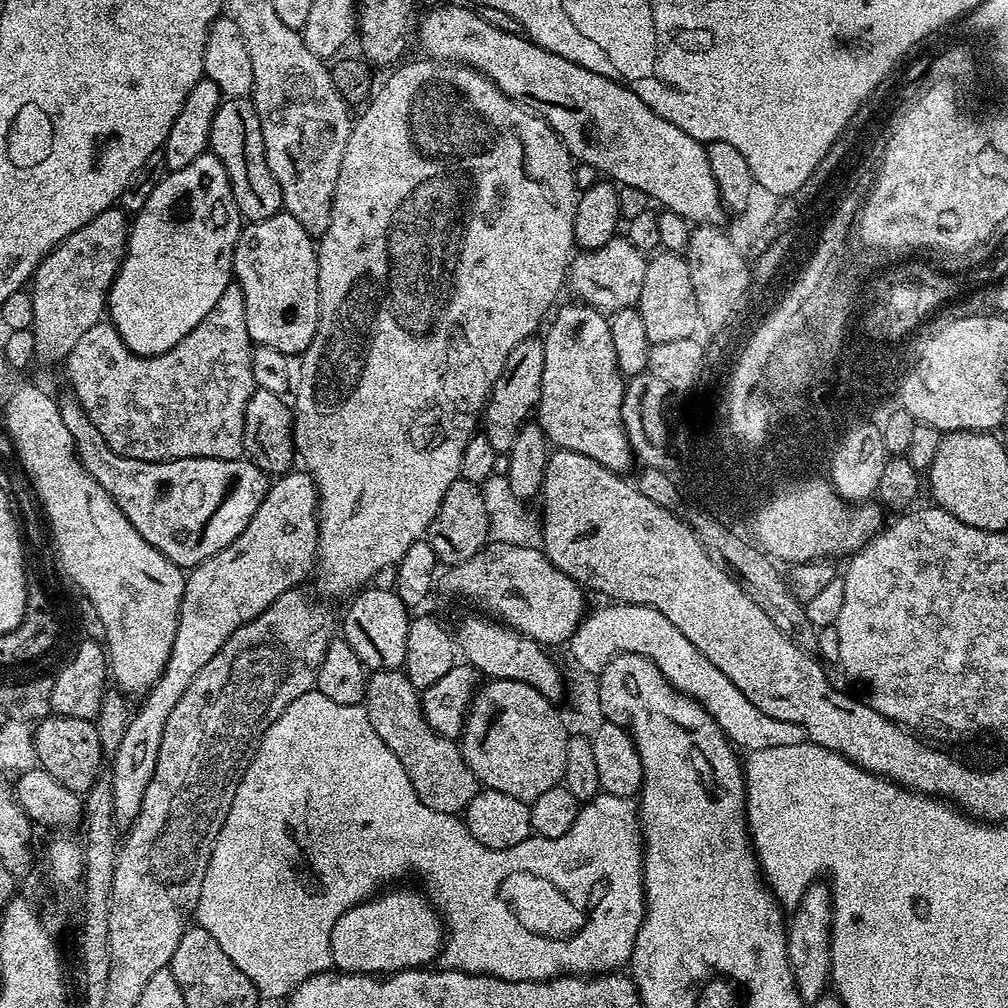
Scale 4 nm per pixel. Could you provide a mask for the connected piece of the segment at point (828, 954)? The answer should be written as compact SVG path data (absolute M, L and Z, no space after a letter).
M817 882L815 884L812 884L811 887L808 888L806 894L804 895L803 899L800 900L800 903L798 907L795 909L796 914L791 916L790 923L787 925L786 931L788 933L788 961L790 962L790 970L792 971L792 974L794 976L794 982L796 983L796 989L798 990L798 994L803 998L805 1005L810 1006L813 1002L816 1001L817 998L820 997L820 995L823 995L825 993L825 990L827 988L824 988L827 986L829 987L830 984L830 976L828 980L828 971L833 971L834 968L834 961L832 959L832 890L831 887L827 883L824 882Z

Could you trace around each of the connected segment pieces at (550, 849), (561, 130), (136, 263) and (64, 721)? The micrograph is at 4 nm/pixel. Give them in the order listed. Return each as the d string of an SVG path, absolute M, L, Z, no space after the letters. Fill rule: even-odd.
M315 690L290 702L290 706L282 710L270 730L266 730L266 734L260 739L260 746L252 755L250 766L237 786L230 812L226 814L226 820L222 822L222 828L214 842L206 874L202 878L202 894L198 898L194 920L199 927L206 930L206 934L214 937L218 946L222 946L222 951L230 957L230 962L234 962L234 966L238 966L238 970L242 970L242 974L246 974L246 978L250 978L256 988L262 986L259 992L261 997L265 1001L274 1002L274 994L282 994L286 998L286 990L293 992L314 974L329 971L333 967L330 934L334 922L338 922L338 918L346 914L346 910L369 899L381 886L403 881L400 879L408 871L417 872L424 879L423 891L446 925L442 961L444 960L443 967L453 972L497 976L500 980L545 982L555 980L557 976L591 978L597 974L612 974L631 961L638 930L644 921L644 842L635 799L601 792L581 807L574 826L570 826L570 830L562 834L562 838L542 838L533 834L513 848L487 848L473 838L459 815L451 816L438 810L430 810L430 806L426 806L416 797L414 786L402 762L398 762L394 750L390 750L390 746L386 746L386 742L382 742L382 738L374 734L374 726L370 726L368 710L364 704L341 706L339 702L326 698L326 694Z
M444 4L441 8L432 8L428 13L421 15L418 20L418 40L420 36L420 48L425 57L447 62L449 64L466 64L469 68L473 68L476 72L481 72L490 82L494 82L498 86L498 90L502 90L502 94L506 94L515 104L522 105L529 112L536 113L541 116L544 121L558 134L560 141L566 146L566 150L572 155L573 161L581 164L589 164L596 168L597 173L603 174L605 177L611 178L620 186L638 186L638 190L642 190L648 196L649 201L656 200L661 205L661 209L678 214L683 220L691 222L693 225L707 224L716 222L722 213L722 205L720 195L718 194L718 186L714 182L714 178L710 174L710 162L708 161L708 149L703 143L694 138L690 138L690 134L686 134L682 130L678 130L678 126L674 126L674 122L666 122L666 118L662 118L658 114L654 114L654 110L650 110L650 106L646 106L646 102L642 102L642 98L638 98L638 94L634 94L625 84L619 84L616 80L606 78L602 74L594 74L590 70L586 70L582 66L578 66L574 62L570 62L566 58L562 58L558 54L554 54L545 48L539 48L537 44L525 38L523 35L515 36L514 34L506 34L506 30L498 30L486 22L484 17L480 16L479 11L471 12L468 8L463 8L460 4Z
M211 151L203 152L198 158L194 158L194 162L190 162L190 166L182 166L182 170L168 172L165 175L154 190L154 194L150 194L150 198L146 198L146 206L142 206L142 210L135 213L134 219L131 221L128 249L124 252L124 261L121 262L112 288L108 291L107 319L116 327L122 342L126 342L126 346L131 352L139 356L166 354L166 350L178 346L178 342L182 342L182 338L186 338L186 334L190 334L190 330L194 330L194 326L198 326L198 322L202 322L202 318L206 318L206 314L210 314L210 310L214 310L218 298L222 298L222 294L234 280L232 255L234 254L234 246L240 237L241 227L242 217L234 202L234 194L230 186L230 178L226 174L226 166L219 158L213 156Z
M53 714L37 723L33 738L39 767L76 795L86 795L104 763L97 725L91 720Z

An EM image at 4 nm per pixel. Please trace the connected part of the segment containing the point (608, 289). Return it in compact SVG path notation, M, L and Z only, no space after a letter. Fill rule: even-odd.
M614 238L606 242L606 246L600 246L598 250L589 252L581 251L579 255L571 261L570 271L566 277L567 283L572 284L572 292L577 301L582 304L589 304L597 311L611 314L620 308L630 308L640 303L642 294L642 278L646 278L646 266L648 260L645 253L639 252L636 247L626 238Z

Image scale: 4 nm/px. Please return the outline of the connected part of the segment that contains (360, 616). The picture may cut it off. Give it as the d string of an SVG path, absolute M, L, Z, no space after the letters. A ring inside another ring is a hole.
M368 586L355 597L356 601L344 616L343 639L368 670L396 670L406 658L406 634L410 609L398 598L395 590L378 590ZM361 595L361 596L360 596ZM360 596L360 597L359 597Z

